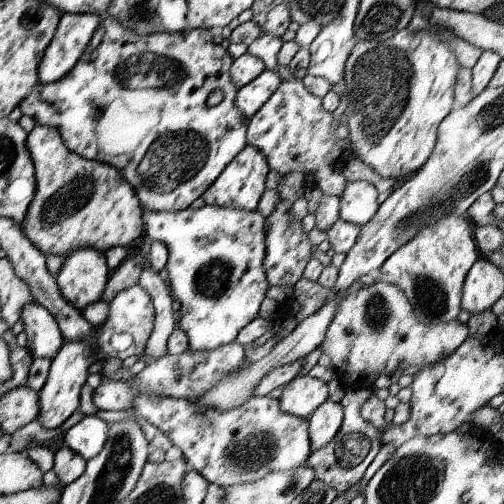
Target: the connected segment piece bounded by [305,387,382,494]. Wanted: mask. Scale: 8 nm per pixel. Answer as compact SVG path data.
M346 388L345 395L339 402L343 408L343 420L338 434L316 452L311 452L305 462L306 466L314 470L316 479L334 488L338 494L344 494L348 488L352 488L358 480L362 479L366 468L370 466L382 446L381 432L360 416L360 408L368 400L372 390L371 388Z

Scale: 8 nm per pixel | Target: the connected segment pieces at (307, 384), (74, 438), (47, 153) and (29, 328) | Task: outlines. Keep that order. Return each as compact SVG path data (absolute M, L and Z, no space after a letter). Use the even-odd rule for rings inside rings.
M298 375L279 398L280 410L304 420L310 420L314 410L328 398L327 383L307 375Z
M86 415L65 432L65 444L88 461L104 448L107 432L108 424L104 420L97 415Z
M35 125L26 144L34 163L36 194L21 230L40 252L63 257L86 247L107 252L114 247L127 248L144 235L138 196L119 170L70 152L56 128Z
M36 301L22 310L20 320L27 334L27 349L33 358L52 358L65 343L56 319Z

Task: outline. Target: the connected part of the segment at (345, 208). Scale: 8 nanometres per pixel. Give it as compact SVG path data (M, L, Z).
M368 181L346 182L340 194L340 216L342 220L364 226L378 212L378 190Z

